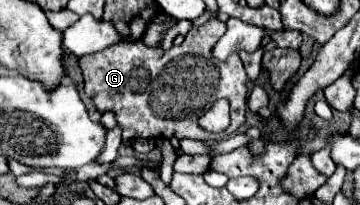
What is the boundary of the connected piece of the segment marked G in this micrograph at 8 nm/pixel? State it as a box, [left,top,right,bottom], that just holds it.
[80,18,246,142]

